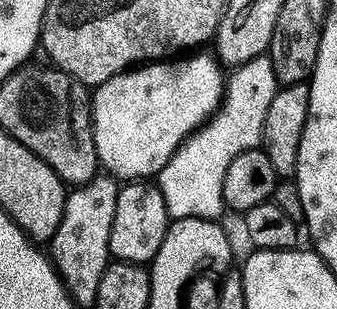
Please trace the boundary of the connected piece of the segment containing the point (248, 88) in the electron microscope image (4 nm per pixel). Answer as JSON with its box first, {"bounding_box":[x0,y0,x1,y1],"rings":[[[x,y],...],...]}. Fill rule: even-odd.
{"bounding_box":[155,53,278,220],"rings":[[[268,53],[259,55],[255,60],[247,60],[245,66],[236,67],[228,75],[221,104],[212,118],[186,138],[185,143],[171,156],[171,160],[167,160],[160,174],[156,175],[155,181],[163,192],[170,219],[217,220],[222,217],[221,210],[226,209],[223,176],[227,176],[227,168],[231,160],[239,156],[239,152],[260,147],[263,120],[267,120],[267,107],[271,100],[275,100],[278,88],[275,68],[271,68]]]}

